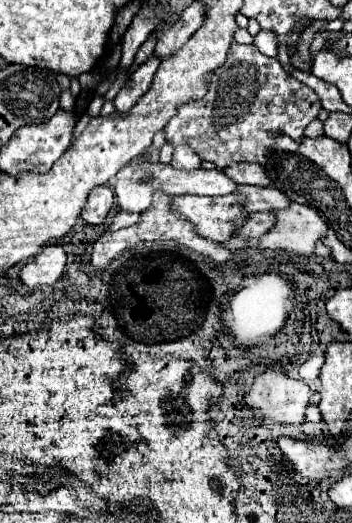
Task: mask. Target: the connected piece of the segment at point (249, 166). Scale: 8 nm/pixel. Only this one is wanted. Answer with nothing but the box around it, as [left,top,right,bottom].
[225,163,271,187]

